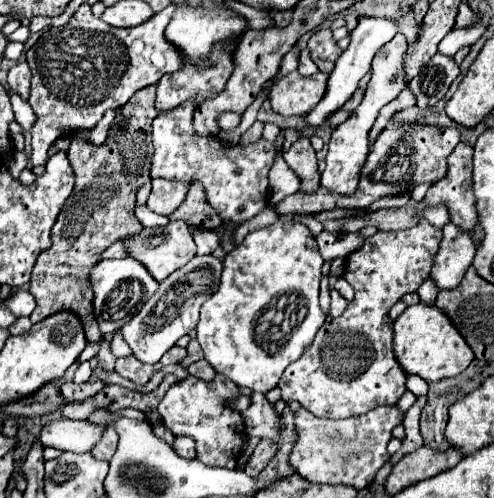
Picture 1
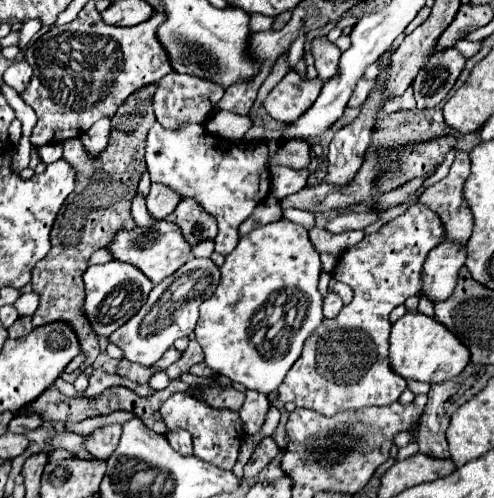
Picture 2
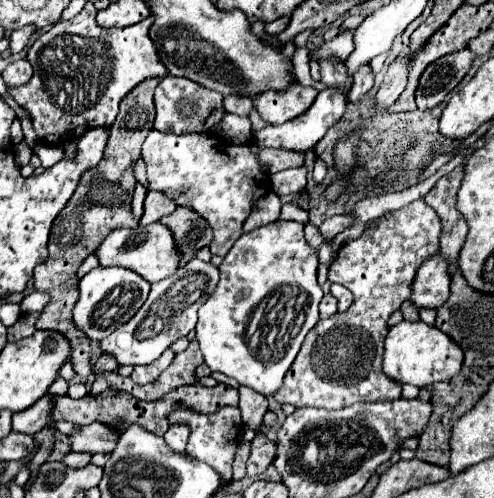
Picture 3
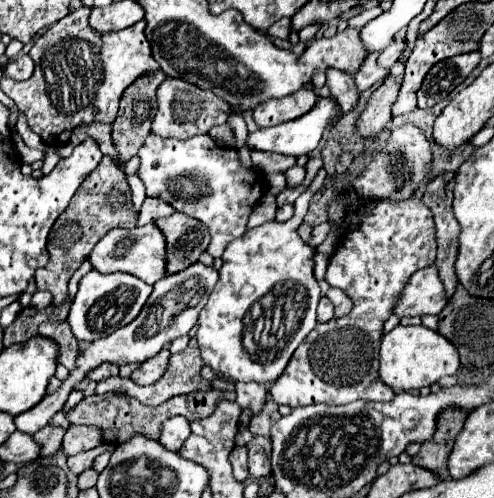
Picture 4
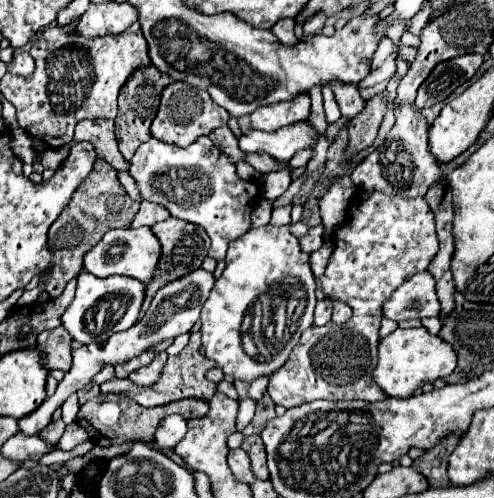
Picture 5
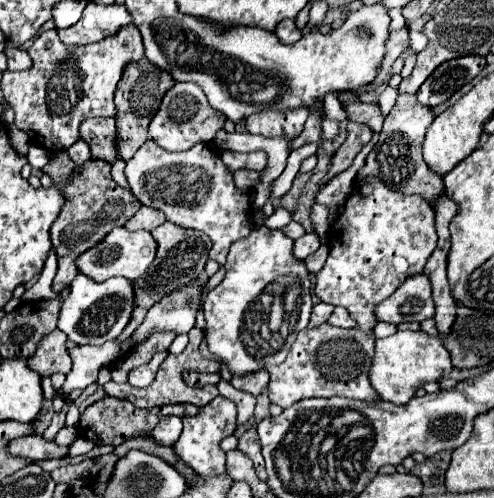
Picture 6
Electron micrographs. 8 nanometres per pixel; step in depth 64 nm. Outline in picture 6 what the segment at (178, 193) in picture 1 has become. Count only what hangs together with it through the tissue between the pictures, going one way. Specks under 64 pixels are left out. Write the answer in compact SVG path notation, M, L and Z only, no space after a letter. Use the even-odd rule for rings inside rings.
M142 206L128 222L126 222L126 228L128 230L152 230L152 228L156 228L156 226L160 226L160 224L164 224L166 222L166 216L164 216L164 212L160 212L160 210L156 210L156 208L150 208L150 206Z

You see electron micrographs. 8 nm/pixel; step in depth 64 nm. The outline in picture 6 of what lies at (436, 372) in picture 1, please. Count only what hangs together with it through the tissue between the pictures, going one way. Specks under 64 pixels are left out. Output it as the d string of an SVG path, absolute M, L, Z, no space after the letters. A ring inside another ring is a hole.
M398 330L394 336L376 340L376 354L370 368L370 382L380 394L380 398L404 404L408 402L420 386L426 382L436 382L452 372L452 358L440 338L428 336L424 330Z

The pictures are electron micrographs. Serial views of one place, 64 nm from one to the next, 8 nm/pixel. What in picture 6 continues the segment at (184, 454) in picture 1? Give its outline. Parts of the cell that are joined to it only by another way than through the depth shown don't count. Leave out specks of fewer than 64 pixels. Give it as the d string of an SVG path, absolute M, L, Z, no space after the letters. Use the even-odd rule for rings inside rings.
M164 416L160 420L160 424L152 430L152 436L158 444L164 444L164 446L174 446L176 440L180 438L182 434L182 418L180 416Z

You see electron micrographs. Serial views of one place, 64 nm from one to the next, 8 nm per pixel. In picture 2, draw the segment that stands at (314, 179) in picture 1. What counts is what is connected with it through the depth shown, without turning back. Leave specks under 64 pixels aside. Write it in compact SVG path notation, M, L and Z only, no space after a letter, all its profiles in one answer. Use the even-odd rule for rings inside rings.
M290 140L280 146L276 158L278 164L294 168L294 170L308 170L310 166L310 144L306 140Z

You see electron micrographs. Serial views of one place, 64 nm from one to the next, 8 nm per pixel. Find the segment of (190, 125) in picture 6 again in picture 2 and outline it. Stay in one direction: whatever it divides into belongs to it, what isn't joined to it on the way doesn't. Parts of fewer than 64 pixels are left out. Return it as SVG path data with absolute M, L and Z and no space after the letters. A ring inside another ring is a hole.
M170 72L158 82L158 90L154 94L154 114L160 124L166 128L176 128L176 124L182 124L184 120L194 124L204 124L216 114L216 102L222 98L224 88L208 78L200 78L194 74L178 74Z

